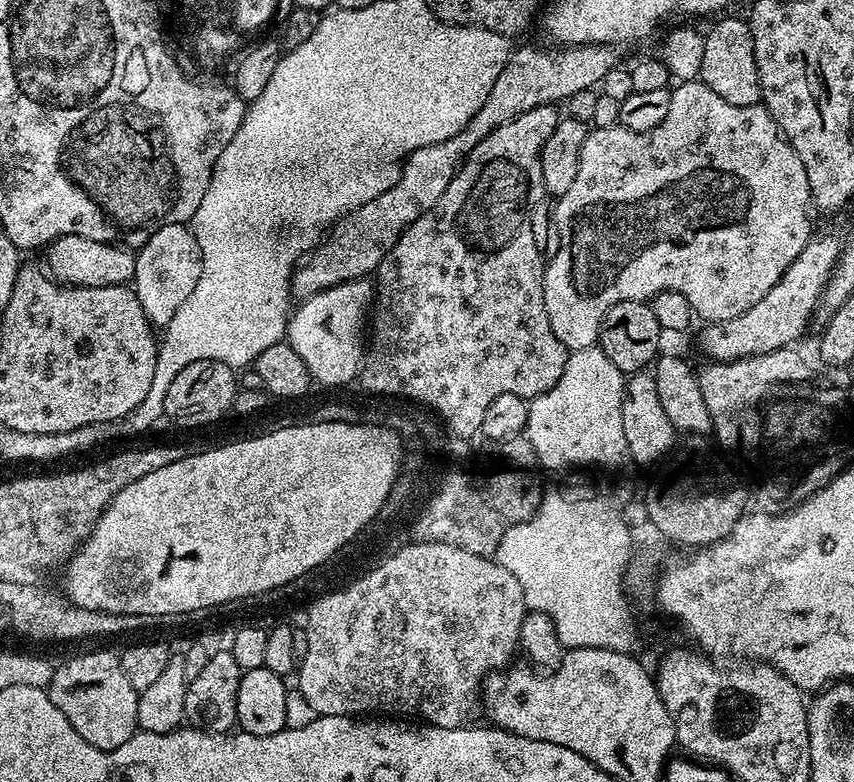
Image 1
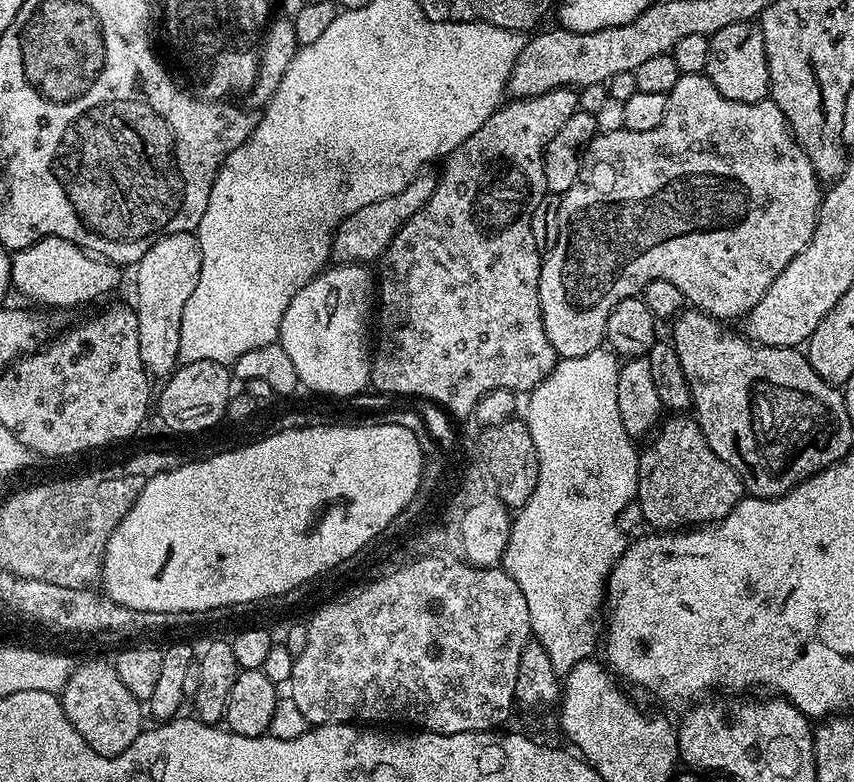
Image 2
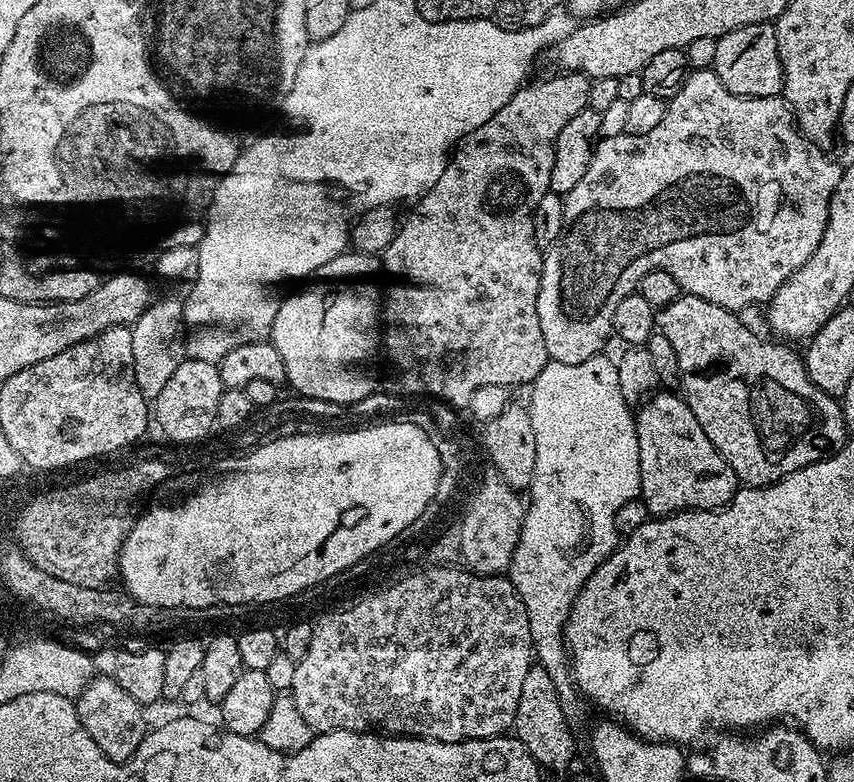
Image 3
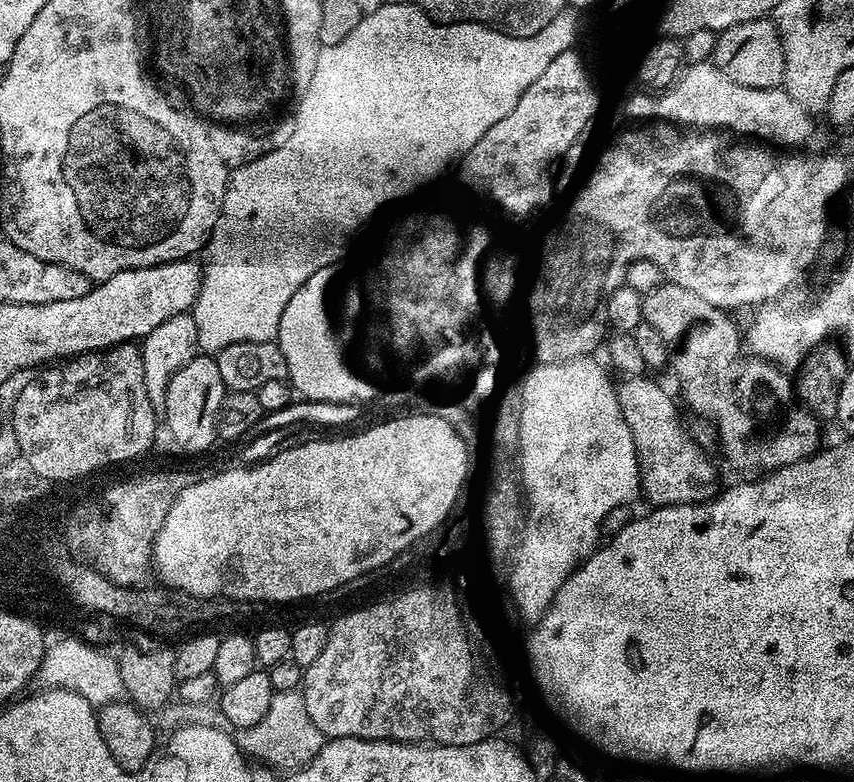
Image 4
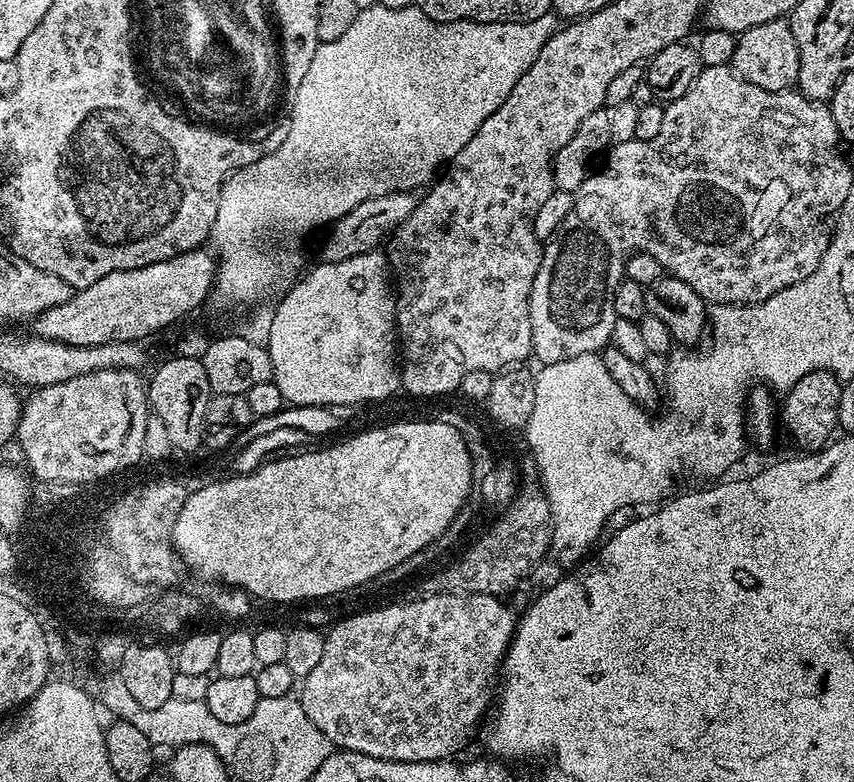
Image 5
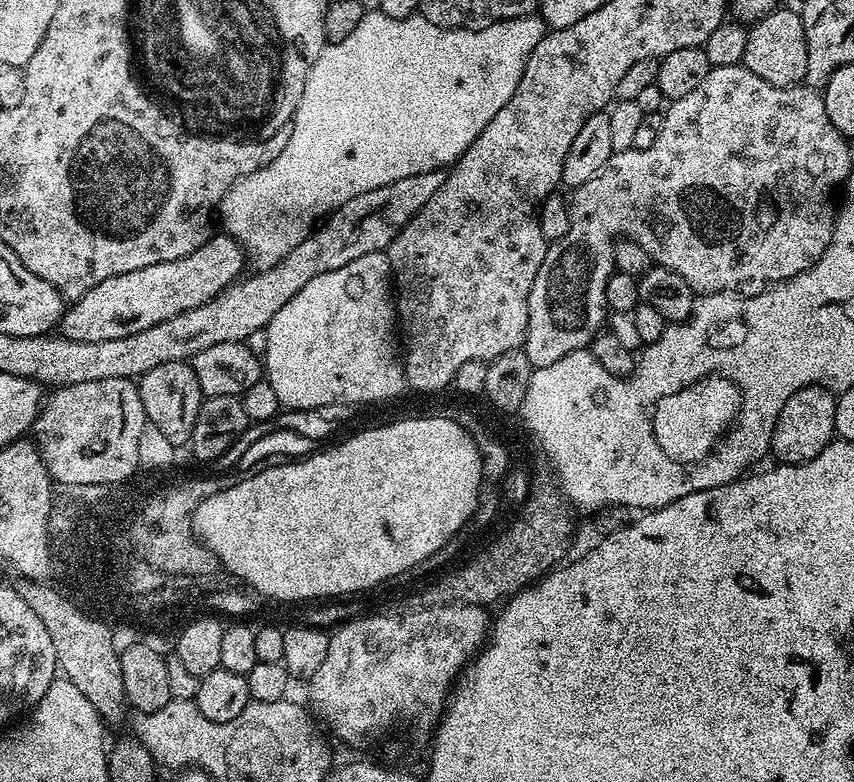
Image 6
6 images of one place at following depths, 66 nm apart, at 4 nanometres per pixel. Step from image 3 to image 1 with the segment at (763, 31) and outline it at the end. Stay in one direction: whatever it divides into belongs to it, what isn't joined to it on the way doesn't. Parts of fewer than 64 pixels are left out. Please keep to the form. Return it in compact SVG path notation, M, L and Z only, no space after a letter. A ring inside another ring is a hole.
M725 15L712 29L704 32L706 42L702 57L702 70L699 79L718 98L726 98L730 106L754 106L761 103L758 62L754 58L754 38L750 34L747 19Z

